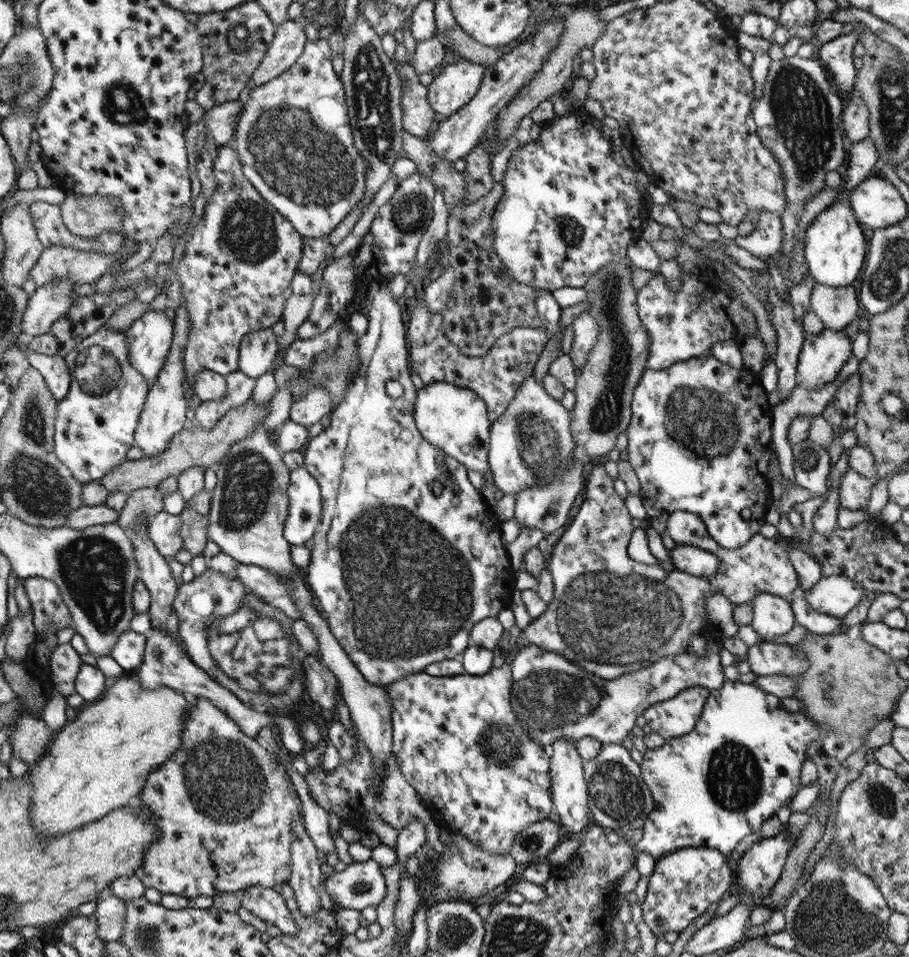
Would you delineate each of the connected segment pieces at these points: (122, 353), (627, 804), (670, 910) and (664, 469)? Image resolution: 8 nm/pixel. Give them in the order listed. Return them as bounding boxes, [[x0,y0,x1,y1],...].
[[55,327,148,484],[584,744,653,836],[642,847,732,937],[625,355,773,550]]

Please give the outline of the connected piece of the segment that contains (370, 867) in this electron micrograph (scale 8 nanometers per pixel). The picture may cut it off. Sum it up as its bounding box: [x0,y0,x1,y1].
[324,860,387,911]

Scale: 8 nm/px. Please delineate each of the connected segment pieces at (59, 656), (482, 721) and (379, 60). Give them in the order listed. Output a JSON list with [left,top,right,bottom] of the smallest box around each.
[[49,643,84,697],[388,661,553,855],[341,10,403,206]]

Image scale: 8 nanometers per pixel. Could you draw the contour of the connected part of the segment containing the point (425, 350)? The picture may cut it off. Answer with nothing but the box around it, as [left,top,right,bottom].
[406,304,549,424]

